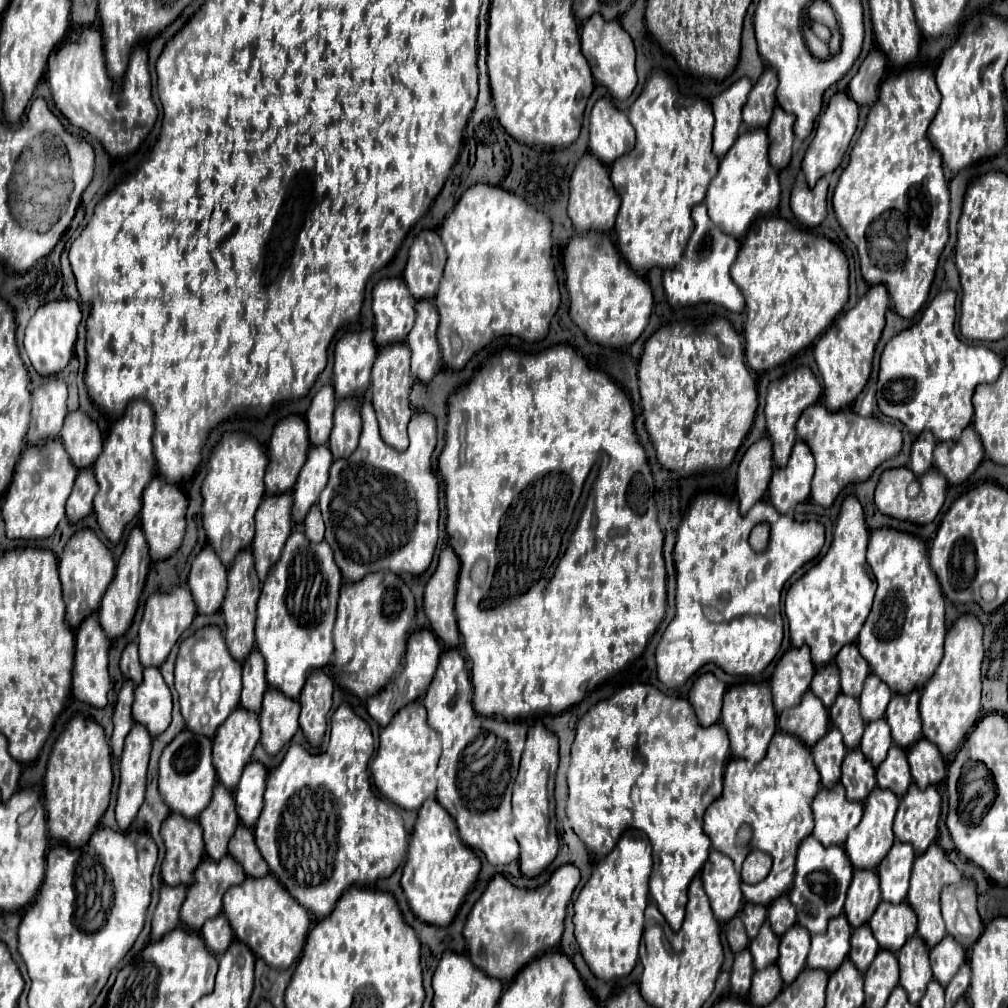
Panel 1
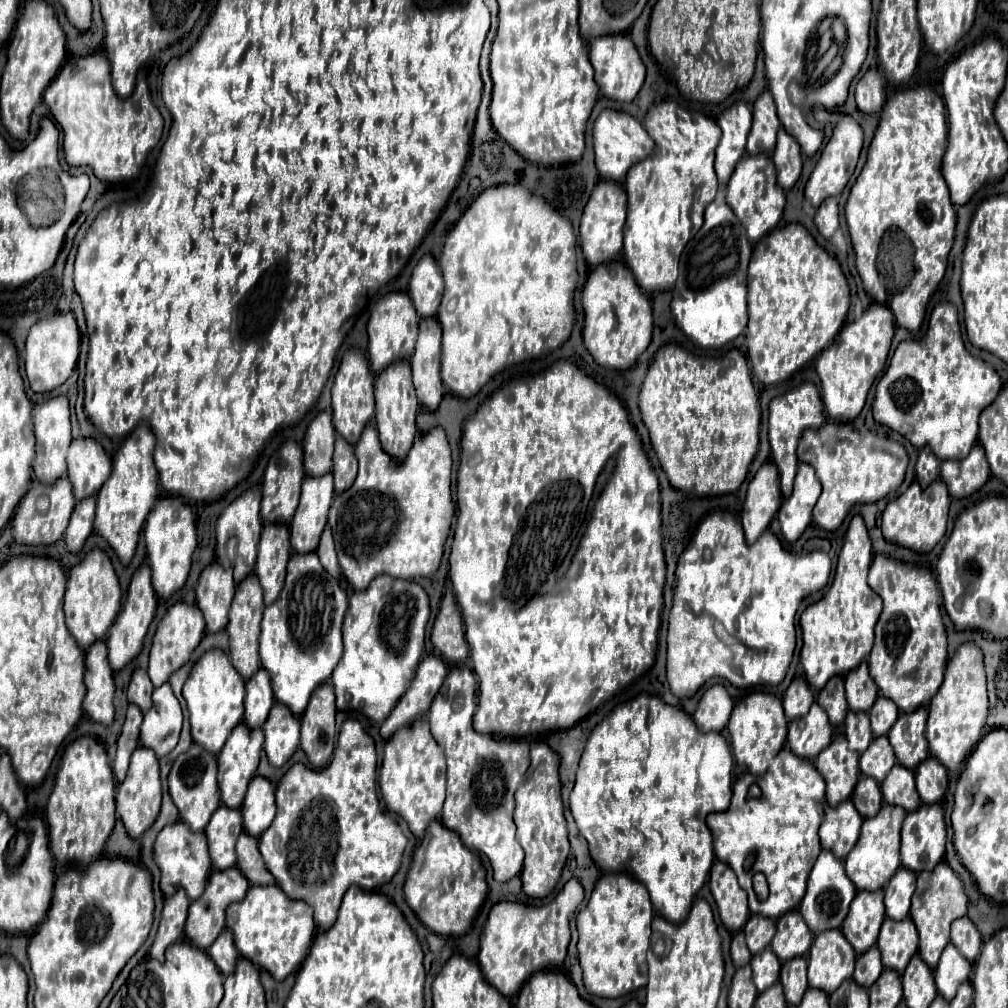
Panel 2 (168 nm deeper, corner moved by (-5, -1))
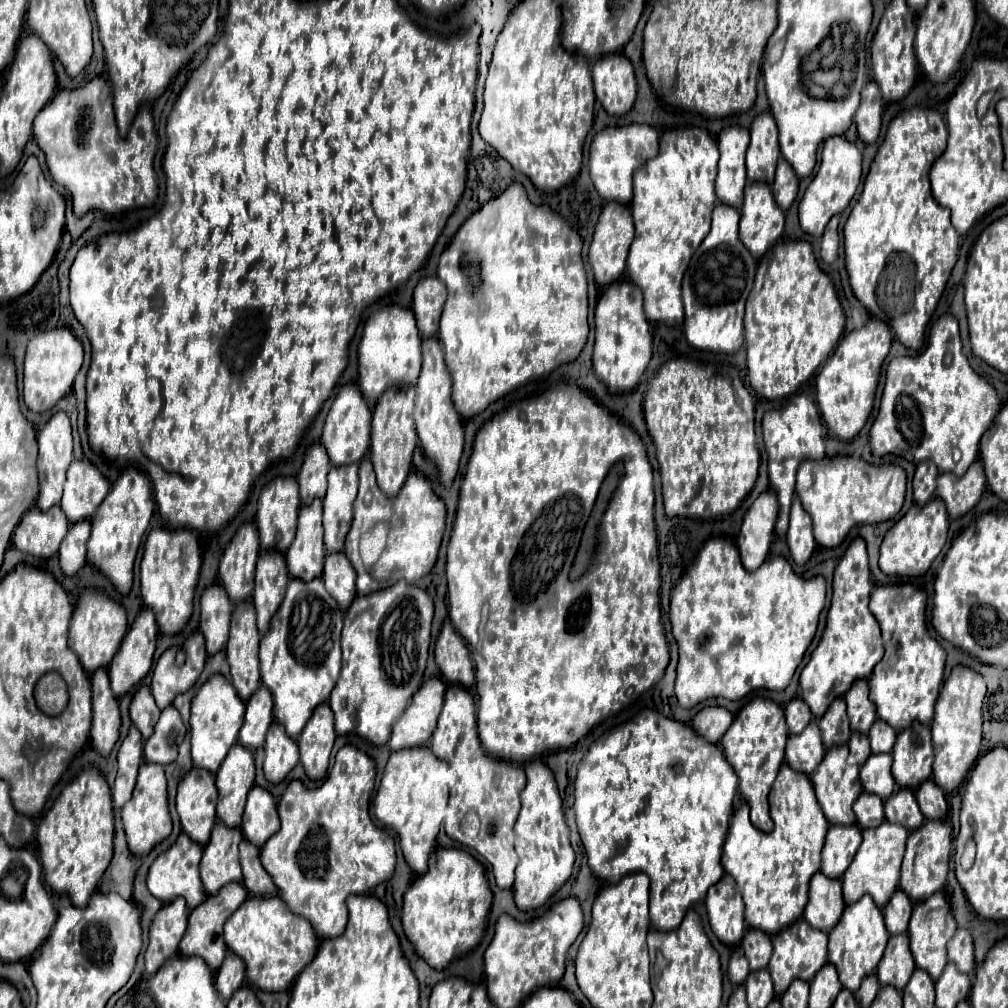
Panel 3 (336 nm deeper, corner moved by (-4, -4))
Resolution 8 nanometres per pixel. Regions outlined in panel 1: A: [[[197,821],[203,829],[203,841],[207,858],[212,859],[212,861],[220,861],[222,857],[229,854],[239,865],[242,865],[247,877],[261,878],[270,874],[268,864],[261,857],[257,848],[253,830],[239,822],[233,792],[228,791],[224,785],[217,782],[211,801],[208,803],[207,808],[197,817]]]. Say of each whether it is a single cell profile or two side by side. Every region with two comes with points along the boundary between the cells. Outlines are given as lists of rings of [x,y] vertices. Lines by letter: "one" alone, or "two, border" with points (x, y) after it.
A: two, border (239, 822), (228, 841), (228, 853)

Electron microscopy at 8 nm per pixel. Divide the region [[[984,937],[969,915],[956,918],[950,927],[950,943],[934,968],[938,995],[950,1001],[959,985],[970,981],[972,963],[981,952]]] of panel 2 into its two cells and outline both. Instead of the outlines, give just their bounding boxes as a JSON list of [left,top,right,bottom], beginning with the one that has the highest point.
[[950,915,984,963],[934,944,972,1001]]

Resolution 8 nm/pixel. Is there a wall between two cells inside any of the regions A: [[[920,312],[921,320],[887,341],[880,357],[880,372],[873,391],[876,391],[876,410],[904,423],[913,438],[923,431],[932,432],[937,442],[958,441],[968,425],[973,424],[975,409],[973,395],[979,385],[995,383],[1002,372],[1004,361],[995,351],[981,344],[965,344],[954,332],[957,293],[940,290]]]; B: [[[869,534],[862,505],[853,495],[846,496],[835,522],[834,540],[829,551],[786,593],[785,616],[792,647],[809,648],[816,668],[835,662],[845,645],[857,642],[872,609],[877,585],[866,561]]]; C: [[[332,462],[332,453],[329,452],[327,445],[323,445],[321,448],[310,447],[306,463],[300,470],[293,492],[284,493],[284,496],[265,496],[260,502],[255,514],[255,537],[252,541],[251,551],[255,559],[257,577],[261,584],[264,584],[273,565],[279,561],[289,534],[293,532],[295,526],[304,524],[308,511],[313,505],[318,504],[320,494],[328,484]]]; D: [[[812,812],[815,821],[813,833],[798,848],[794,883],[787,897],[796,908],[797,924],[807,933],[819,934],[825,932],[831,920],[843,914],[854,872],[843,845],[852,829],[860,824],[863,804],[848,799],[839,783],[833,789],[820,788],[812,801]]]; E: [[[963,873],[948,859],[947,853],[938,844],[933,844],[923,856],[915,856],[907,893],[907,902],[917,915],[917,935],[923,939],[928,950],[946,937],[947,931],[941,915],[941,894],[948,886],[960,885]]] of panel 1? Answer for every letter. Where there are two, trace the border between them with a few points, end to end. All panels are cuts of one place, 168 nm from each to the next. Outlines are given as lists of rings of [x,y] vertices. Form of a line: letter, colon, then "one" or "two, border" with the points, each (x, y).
A: one
B: one
C: two, border (292, 493), (290, 517), (294, 526)
D: two, border (812, 836), (825, 846), (835, 844), (838, 847), (842, 847)
E: one

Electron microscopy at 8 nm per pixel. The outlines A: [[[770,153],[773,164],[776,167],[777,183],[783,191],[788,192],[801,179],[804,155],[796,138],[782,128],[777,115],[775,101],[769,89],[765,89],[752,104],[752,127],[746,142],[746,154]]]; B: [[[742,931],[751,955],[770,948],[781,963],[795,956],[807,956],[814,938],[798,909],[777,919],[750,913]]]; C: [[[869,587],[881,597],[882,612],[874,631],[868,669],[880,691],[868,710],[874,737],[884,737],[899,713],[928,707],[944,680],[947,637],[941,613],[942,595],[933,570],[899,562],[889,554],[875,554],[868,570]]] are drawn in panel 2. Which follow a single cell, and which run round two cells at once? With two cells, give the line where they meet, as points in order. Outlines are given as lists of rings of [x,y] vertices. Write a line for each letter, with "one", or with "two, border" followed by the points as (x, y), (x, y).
A: two, border (781, 126), (777, 131), (771, 153)
B: two, border (776, 919), (775, 932), (772, 935), (769, 947)
C: two, border (879, 694), (886, 696), (899, 712)

